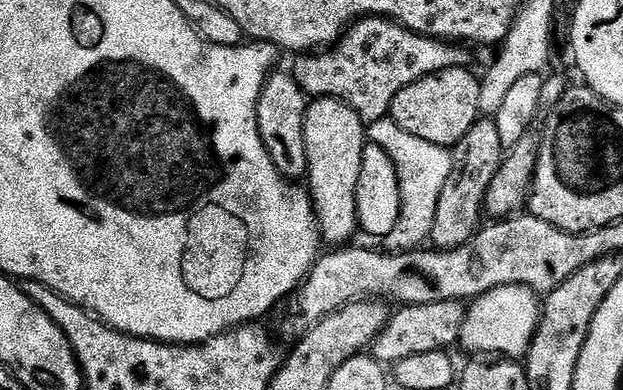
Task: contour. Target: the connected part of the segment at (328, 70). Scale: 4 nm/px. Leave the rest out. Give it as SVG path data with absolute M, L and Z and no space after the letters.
M369 16L353 22L335 44L319 52L301 53L290 72L309 99L342 100L358 112L365 124L371 124L391 115L394 96L402 88L451 66L471 67L476 58L472 50L468 44L453 44L414 32L399 20Z

